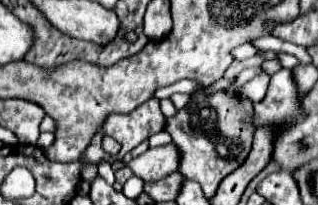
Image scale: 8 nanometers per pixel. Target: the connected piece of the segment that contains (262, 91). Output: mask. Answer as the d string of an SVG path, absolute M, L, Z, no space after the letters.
M261 72L261 74L255 76L251 82L247 82L243 88L239 88L239 92L241 92L245 98L249 98L251 102L259 102L259 100L265 98L265 94L267 94L267 84L269 84L269 76Z

